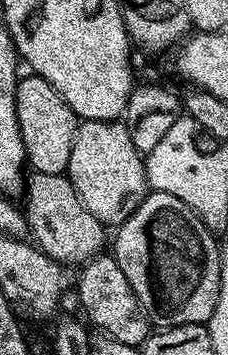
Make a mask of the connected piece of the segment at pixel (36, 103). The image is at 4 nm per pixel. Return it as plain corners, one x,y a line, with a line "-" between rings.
36,74
20,77
17,84
17,120
21,124
27,166
36,174
66,174
77,119
69,104
65,104
61,92
57,92
49,80
38,78

